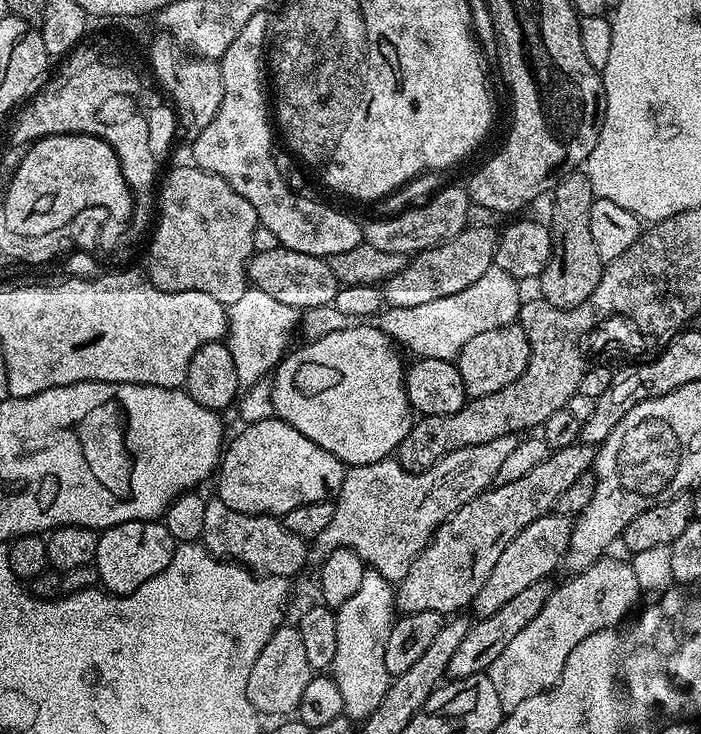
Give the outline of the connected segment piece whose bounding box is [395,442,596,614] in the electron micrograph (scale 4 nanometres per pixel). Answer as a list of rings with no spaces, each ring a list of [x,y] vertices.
[[[579,442],[549,451],[546,462],[534,466],[534,470],[526,474],[526,478],[518,478],[518,482],[496,484],[481,496],[476,496],[470,502],[463,504],[434,533],[422,550],[422,554],[418,554],[414,566],[410,566],[410,574],[406,574],[406,578],[402,578],[395,585],[397,609],[404,614],[409,612],[456,614],[467,609],[472,599],[478,594],[478,590],[482,590],[482,585],[490,575],[490,570],[494,570],[494,565],[498,563],[502,550],[506,550],[506,546],[510,546],[512,539],[526,526],[530,526],[530,522],[534,522],[539,516],[549,515],[555,509],[558,494],[567,490],[578,479],[578,474],[589,471],[593,467],[595,458],[596,448],[591,444]]]

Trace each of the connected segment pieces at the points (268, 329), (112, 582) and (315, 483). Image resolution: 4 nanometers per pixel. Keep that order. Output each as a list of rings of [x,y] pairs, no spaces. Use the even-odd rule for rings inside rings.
[[[249,287],[249,290],[238,298],[238,302],[230,304],[227,309],[228,335],[226,343],[233,355],[234,366],[237,367],[238,384],[241,391],[245,392],[253,388],[256,384],[261,383],[282,361],[291,345],[290,338],[293,332],[295,334],[297,331],[300,312],[297,308],[275,301],[270,294],[263,293],[254,287]]]
[[[159,519],[122,522],[113,528],[103,529],[99,538],[94,563],[100,575],[100,584],[118,596],[126,596],[142,586],[142,582],[154,578],[154,574],[162,574],[162,570],[170,566],[170,558],[174,558],[178,547],[177,540]]]
[[[269,418],[244,424],[241,429],[233,440],[231,437],[227,441],[218,465],[218,498],[230,510],[282,518],[298,506],[332,500],[340,491],[346,471],[344,463],[285,420]]]

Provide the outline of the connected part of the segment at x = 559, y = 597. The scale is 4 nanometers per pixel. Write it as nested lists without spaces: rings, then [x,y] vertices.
[[[608,559],[596,560],[586,570],[569,575],[561,588],[555,587],[546,606],[538,610],[538,618],[522,626],[510,646],[494,658],[486,674],[494,682],[494,691],[505,714],[513,712],[526,698],[534,698],[534,694],[554,687],[562,674],[562,666],[566,666],[566,658],[570,658],[570,650],[582,638],[598,634],[598,630],[617,627],[629,615],[627,612],[635,606],[636,599],[641,599],[631,563],[627,559]]]

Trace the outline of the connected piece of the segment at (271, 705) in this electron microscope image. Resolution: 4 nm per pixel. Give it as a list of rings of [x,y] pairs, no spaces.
[[[288,627],[277,628],[270,642],[262,646],[258,658],[254,658],[254,664],[250,666],[246,694],[256,711],[265,717],[284,718],[295,713],[298,702],[302,702],[302,693],[306,691],[306,686],[314,675],[314,669],[310,666],[310,661],[306,659],[306,645],[302,643],[299,627]]]

